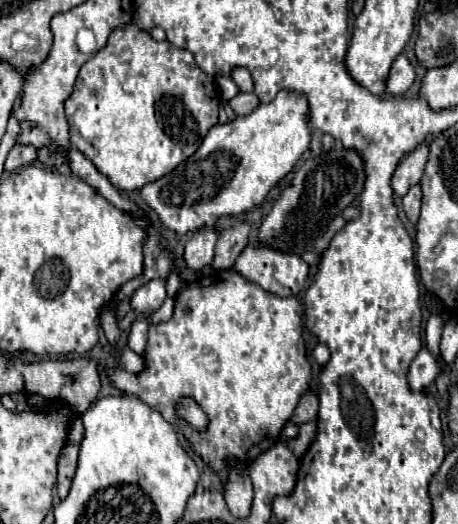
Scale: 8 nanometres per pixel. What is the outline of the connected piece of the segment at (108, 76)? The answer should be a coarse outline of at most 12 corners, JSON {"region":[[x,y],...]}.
{"region":[[112,31],[64,105],[72,147],[122,191],[218,123],[194,55]]}

